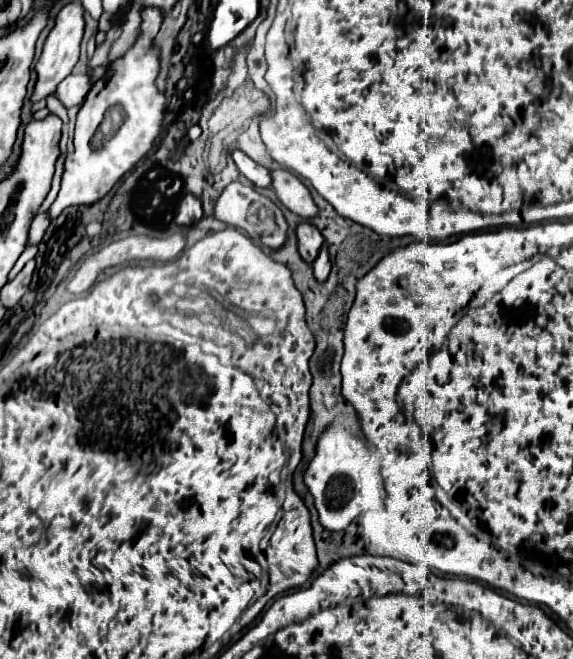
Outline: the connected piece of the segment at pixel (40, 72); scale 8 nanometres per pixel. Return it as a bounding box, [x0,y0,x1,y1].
[31,1,85,103]

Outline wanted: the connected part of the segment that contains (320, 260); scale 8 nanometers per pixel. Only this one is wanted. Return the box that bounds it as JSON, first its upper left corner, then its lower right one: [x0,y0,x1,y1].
[313,245,331,281]

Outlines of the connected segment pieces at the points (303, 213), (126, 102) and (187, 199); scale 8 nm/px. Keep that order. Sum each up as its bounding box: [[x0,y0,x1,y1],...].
[[271,169,317,219],[49,31,167,219],[175,193,203,225]]

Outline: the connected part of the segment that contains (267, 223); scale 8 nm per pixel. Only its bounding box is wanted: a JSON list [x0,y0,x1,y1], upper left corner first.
[213,181,287,249]

